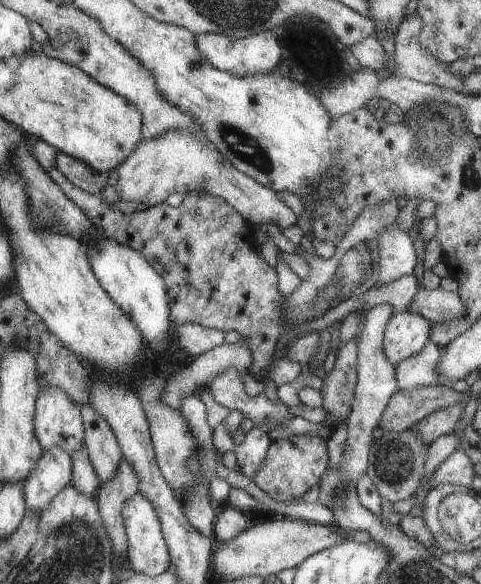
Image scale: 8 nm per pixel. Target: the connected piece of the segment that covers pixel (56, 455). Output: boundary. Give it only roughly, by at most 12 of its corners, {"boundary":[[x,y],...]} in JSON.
{"boundary":[[64,447],[46,449],[25,482],[27,507],[40,512],[73,483]]}

